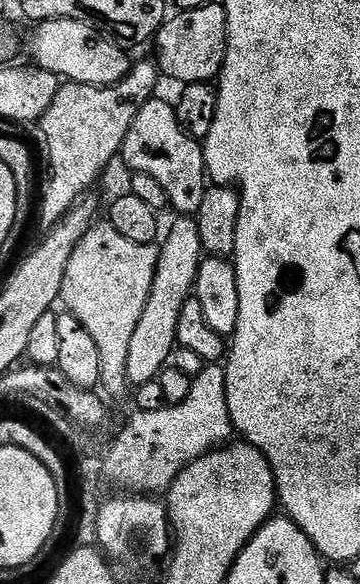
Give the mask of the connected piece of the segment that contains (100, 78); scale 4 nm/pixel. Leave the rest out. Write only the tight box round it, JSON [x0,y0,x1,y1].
[29,19,131,85]

